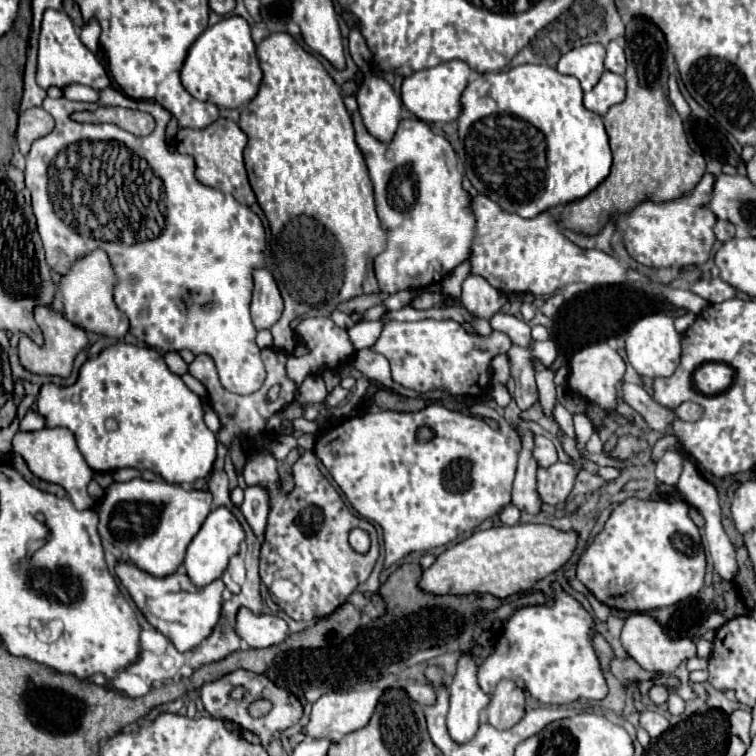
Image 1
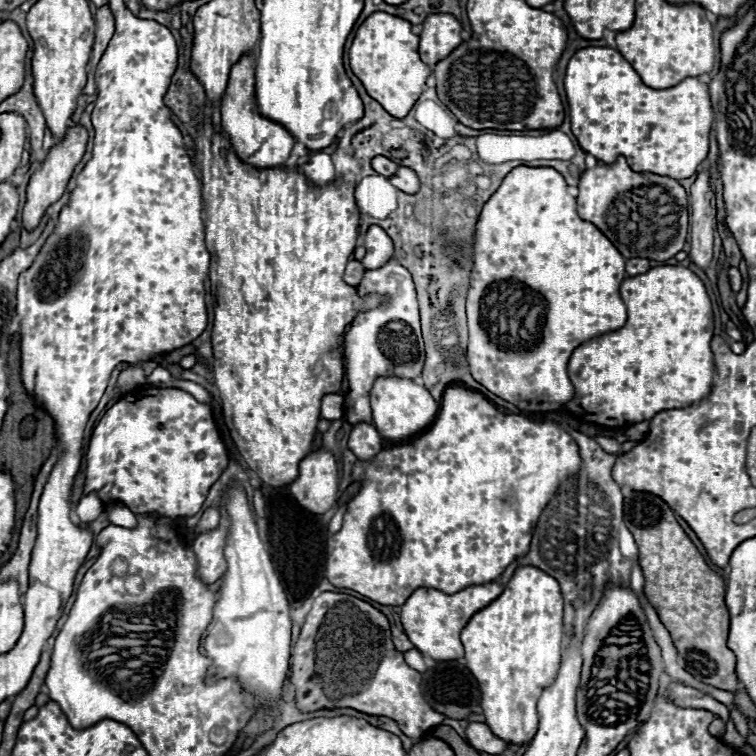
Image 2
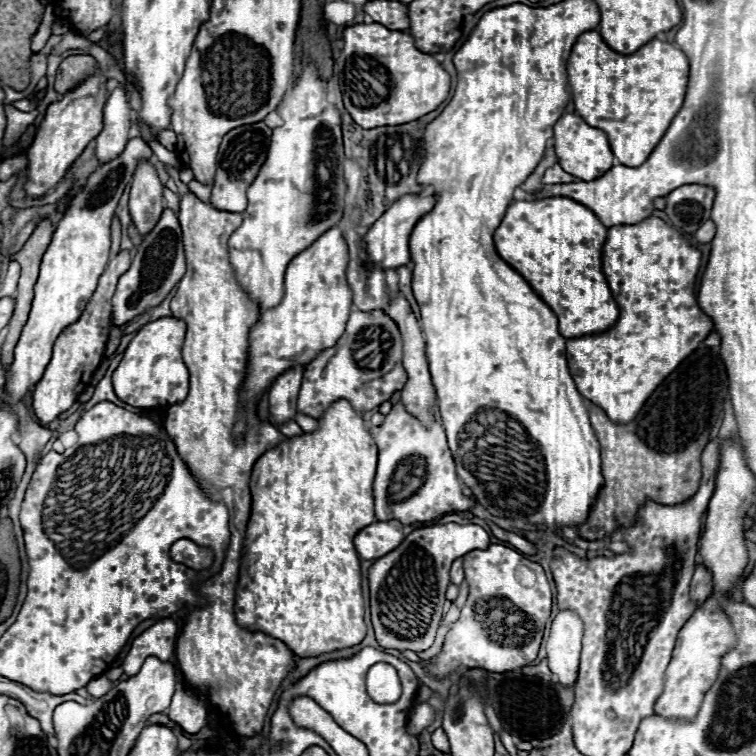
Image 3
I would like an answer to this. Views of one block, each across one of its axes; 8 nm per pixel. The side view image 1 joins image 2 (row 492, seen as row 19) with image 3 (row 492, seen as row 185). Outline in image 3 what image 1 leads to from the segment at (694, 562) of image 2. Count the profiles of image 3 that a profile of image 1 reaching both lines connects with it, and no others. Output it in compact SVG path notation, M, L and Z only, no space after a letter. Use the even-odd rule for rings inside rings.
M702 346L694 354L690 354L648 398L644 408L638 412L638 416L630 424L614 424L610 418L594 404L588 404L590 422L598 436L598 442L602 446L602 474L604 474L604 488L598 492L596 504L592 506L588 520L578 526L578 532L586 540L602 540L606 536L612 536L622 526L634 526L638 520L638 510L646 504L646 500L654 500L664 506L676 506L684 500L692 498L698 492L702 470L700 470L700 454L704 446L710 440L710 420L714 416L714 410L718 410L718 416L722 414L722 402L728 394L728 380L726 370L720 360L720 354L716 348Z

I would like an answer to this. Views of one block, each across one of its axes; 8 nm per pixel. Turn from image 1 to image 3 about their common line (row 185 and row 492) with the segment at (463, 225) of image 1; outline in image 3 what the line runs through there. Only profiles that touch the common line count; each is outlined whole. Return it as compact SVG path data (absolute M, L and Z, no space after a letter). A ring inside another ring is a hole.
M396 404L392 406L384 424L378 426L376 444L378 444L378 470L374 478L374 514L378 520L400 520L402 524L428 522L446 512L468 510L474 506L474 502L462 494L462 484L454 470L454 460L446 444L442 420L436 418L430 424L430 428L426 428L418 418L406 412L402 404Z

